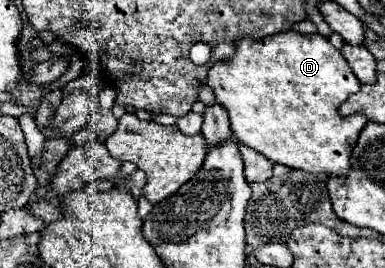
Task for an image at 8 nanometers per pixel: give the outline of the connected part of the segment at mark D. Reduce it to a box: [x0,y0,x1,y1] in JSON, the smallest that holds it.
[208,30,368,174]

